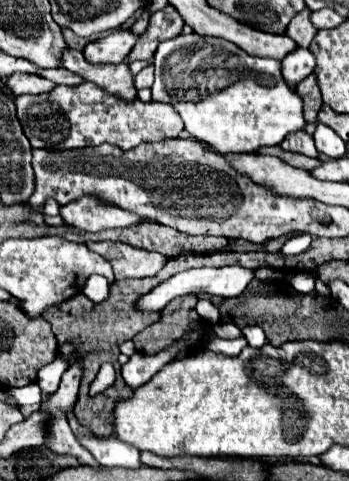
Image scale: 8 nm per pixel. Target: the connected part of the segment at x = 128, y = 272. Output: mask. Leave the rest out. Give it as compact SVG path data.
M100 241L100 243L86 243L90 251L102 255L114 271L114 279L126 279L126 277L152 277L156 275L164 263L166 257L160 253L150 253L144 249L130 247L126 243L116 241Z

